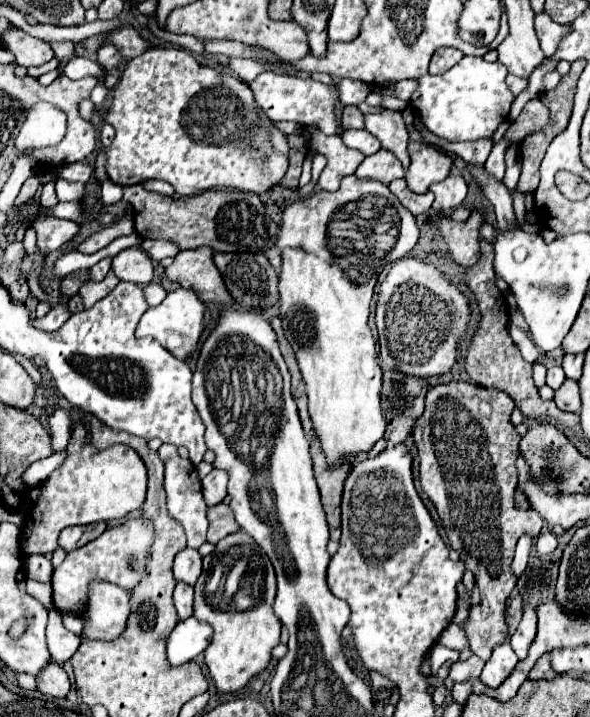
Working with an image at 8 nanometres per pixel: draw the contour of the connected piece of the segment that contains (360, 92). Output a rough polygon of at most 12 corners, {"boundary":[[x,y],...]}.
{"boundary":[[340,79],[342,105],[358,105],[372,91],[368,83]]}

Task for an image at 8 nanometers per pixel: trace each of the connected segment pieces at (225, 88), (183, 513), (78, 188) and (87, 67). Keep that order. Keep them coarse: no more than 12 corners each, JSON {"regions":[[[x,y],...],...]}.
{"regions":[[[186,49],[130,59],[108,177],[262,195],[288,137]],[[174,445],[158,455],[166,467],[170,515],[188,547],[206,543],[206,503],[196,467]],[[56,179],[60,201],[82,201],[84,183]],[[76,55],[68,61],[64,75],[82,79],[94,75],[104,81],[104,69],[92,59]]]}

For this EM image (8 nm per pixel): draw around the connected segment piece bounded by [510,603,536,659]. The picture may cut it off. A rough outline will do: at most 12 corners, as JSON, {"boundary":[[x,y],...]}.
{"boundary":[[530,603],[522,621],[510,637],[518,659],[526,659],[536,637],[536,611]]}

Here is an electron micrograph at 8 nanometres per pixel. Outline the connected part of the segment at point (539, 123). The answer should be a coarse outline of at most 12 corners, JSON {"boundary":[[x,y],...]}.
{"boundary":[[532,99],[510,123],[504,139],[520,145],[550,123],[550,109]]}

